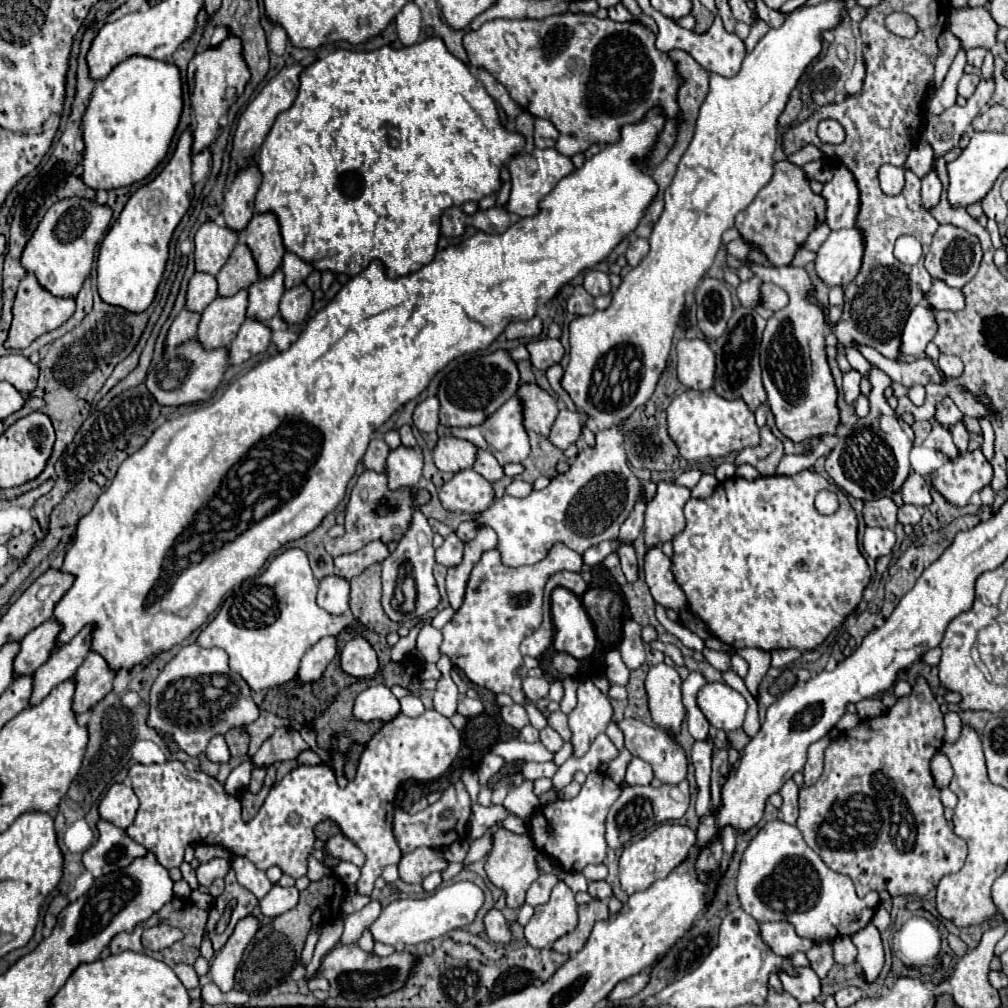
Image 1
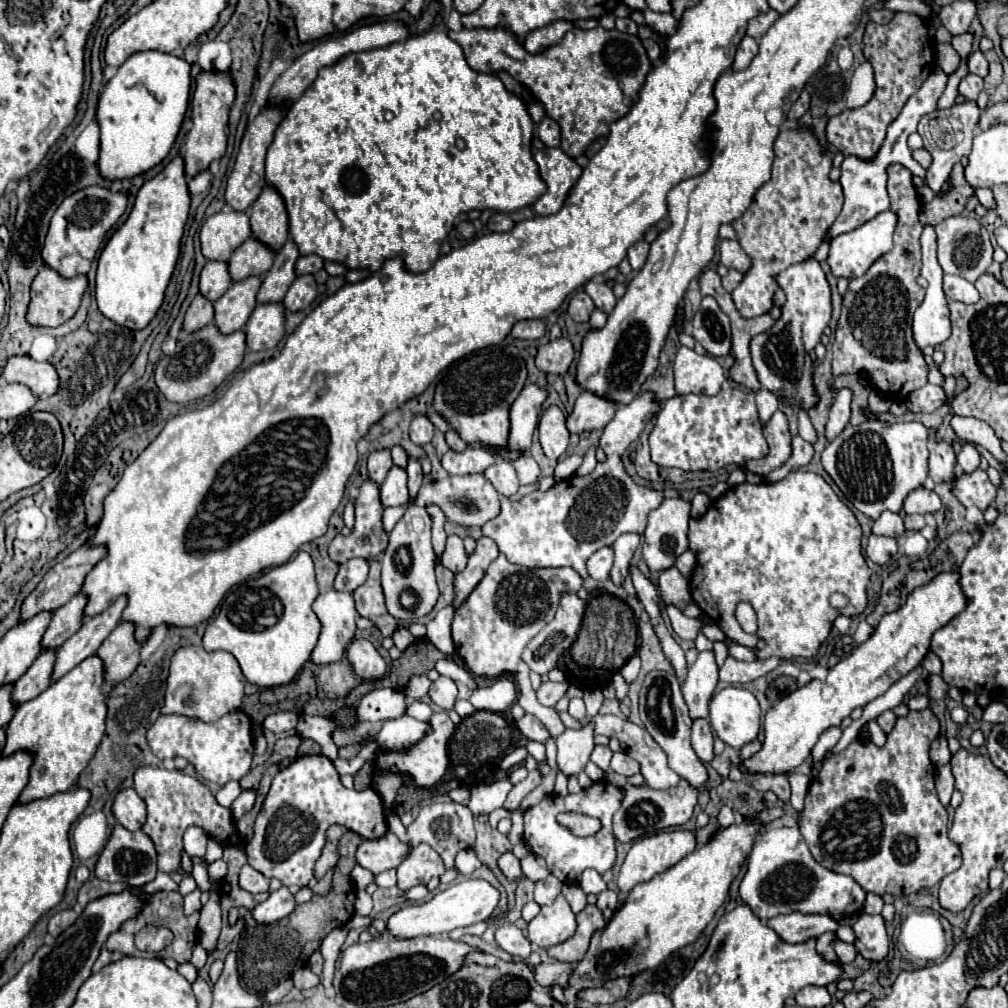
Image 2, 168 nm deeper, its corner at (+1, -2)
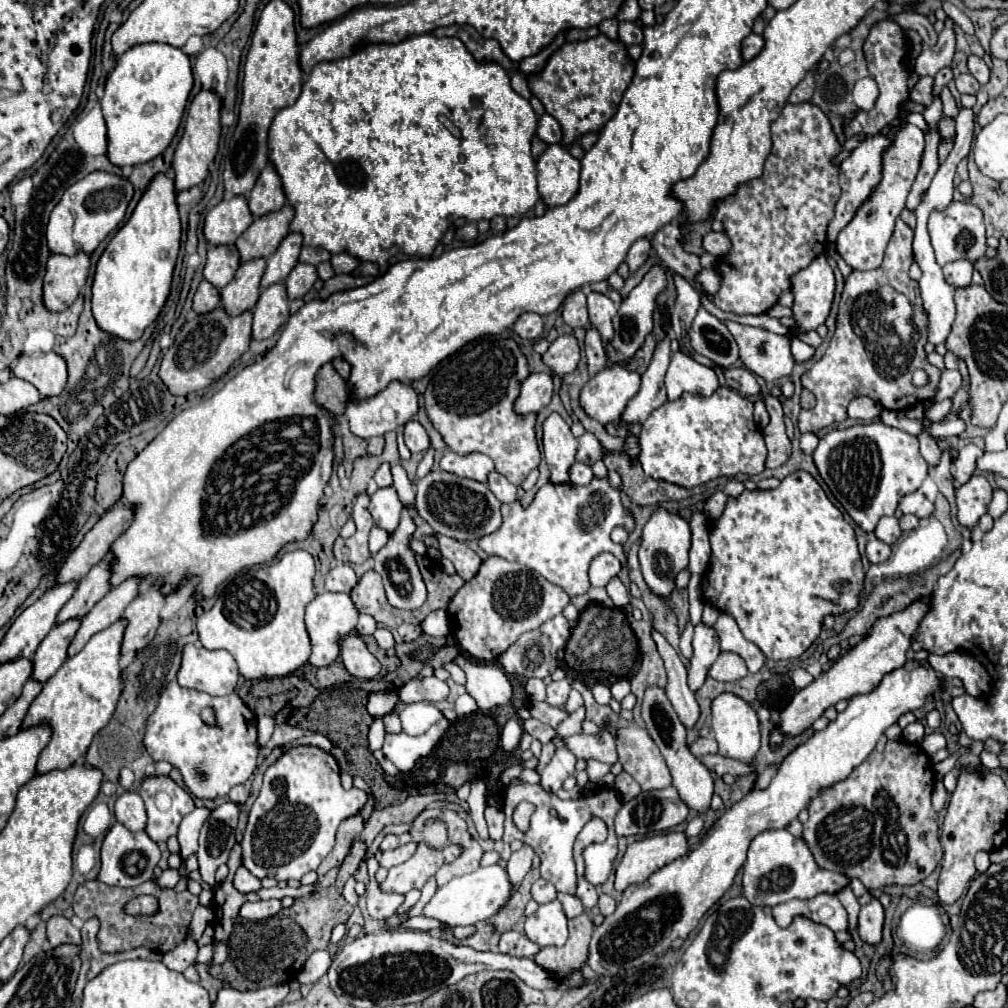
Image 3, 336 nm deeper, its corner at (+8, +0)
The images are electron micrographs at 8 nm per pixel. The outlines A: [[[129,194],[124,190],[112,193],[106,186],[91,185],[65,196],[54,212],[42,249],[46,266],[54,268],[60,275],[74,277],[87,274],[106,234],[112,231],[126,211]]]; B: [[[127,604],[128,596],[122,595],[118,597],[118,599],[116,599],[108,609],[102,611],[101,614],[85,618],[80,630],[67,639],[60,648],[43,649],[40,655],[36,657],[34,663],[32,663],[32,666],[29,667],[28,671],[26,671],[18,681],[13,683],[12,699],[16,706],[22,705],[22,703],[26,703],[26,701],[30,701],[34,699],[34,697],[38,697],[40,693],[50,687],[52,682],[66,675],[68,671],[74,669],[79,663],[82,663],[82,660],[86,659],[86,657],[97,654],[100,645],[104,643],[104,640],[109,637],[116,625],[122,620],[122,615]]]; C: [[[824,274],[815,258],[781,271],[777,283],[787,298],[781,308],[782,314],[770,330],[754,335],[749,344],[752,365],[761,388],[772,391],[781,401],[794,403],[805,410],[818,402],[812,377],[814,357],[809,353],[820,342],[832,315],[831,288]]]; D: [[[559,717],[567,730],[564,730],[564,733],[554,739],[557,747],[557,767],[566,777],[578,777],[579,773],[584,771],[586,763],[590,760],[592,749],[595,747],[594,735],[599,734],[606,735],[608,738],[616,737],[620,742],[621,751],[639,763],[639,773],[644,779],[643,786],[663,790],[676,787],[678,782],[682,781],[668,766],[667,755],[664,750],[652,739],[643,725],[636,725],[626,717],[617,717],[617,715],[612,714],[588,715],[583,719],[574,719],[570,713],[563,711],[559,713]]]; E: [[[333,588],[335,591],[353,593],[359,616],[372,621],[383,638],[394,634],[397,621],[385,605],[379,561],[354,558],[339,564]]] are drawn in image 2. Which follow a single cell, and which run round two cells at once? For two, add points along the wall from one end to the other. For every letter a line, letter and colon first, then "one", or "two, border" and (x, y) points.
A: one
B: two, border (58, 649), (51, 672), (51, 679), (53, 681)
C: one
D: two, border (567, 729), (578, 729), (591, 723), (595, 733)
E: two, border (369, 562), (368, 574), (365, 580), (352, 592)

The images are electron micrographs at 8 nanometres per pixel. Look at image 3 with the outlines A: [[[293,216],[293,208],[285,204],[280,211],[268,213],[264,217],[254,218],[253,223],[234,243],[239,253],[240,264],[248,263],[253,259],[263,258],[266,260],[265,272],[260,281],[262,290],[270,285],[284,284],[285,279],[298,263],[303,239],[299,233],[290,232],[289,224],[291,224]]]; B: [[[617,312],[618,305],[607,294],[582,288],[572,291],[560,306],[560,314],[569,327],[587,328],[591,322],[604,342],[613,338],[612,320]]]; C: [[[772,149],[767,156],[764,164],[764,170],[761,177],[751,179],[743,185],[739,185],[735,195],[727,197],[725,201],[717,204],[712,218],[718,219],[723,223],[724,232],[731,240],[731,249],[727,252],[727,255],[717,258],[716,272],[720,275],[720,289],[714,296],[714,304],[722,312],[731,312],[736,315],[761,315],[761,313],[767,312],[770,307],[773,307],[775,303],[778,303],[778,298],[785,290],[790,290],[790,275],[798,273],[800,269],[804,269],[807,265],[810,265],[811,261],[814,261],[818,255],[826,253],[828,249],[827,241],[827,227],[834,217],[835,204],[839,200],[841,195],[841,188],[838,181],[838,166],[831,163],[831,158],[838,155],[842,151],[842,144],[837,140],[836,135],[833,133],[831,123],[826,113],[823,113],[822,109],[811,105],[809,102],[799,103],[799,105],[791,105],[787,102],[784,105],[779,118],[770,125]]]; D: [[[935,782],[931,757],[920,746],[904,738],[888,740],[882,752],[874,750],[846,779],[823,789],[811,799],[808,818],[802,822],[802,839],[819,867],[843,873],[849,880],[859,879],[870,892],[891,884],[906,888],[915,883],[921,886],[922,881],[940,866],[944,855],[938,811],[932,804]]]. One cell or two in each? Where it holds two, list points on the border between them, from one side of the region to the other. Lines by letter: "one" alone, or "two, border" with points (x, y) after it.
A: two, border (289, 231), (274, 251), (265, 259)
B: two, border (585, 289), (586, 305), (589, 321)
C: one
D: one

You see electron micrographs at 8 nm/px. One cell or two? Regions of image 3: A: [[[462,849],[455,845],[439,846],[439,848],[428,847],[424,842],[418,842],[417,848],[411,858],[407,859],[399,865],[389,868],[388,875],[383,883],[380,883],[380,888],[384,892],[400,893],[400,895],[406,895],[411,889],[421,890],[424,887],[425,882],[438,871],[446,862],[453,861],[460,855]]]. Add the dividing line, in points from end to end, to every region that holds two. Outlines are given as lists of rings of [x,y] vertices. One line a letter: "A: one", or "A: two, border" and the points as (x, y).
A: one

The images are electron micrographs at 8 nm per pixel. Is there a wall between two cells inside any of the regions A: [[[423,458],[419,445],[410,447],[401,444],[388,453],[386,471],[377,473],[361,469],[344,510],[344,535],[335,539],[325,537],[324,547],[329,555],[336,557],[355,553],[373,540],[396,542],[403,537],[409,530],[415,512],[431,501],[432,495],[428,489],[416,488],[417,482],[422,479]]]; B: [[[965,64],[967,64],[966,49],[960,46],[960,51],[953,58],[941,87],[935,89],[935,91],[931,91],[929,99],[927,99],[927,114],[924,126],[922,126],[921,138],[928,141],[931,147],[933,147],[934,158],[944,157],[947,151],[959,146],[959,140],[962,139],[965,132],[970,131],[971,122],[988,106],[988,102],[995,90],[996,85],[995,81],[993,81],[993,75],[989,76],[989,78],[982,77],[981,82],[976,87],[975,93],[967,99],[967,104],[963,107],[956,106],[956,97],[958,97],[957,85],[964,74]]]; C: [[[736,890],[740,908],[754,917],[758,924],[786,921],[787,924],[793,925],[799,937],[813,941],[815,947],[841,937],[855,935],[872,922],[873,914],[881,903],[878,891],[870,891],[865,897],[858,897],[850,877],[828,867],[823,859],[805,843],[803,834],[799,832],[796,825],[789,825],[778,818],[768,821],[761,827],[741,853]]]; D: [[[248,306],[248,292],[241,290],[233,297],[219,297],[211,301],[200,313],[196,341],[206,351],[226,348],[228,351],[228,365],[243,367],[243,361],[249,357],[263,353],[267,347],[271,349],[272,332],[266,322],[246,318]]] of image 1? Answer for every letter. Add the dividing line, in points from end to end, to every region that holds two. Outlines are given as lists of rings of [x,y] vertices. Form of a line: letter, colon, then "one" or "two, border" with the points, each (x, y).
A: two, border (386, 471), (387, 484), (391, 489), (404, 485), (415, 486)
B: two, border (955, 106), (945, 108), (937, 115), (927, 113)
C: one
D: two, border (245, 317), (236, 333), (226, 348)

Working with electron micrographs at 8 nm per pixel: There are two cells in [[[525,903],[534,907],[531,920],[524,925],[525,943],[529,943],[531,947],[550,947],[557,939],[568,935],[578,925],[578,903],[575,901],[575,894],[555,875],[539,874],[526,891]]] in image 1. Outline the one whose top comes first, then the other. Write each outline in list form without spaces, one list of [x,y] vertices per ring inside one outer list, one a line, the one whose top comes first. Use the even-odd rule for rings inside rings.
[[[539,874],[536,881],[533,881],[526,891],[525,903],[531,905],[531,907],[538,907],[538,905],[547,903],[551,896],[551,890],[557,883],[558,877],[555,877],[555,875]]]
[[[563,880],[551,890],[549,901],[534,907],[531,920],[524,925],[525,943],[531,947],[550,947],[578,925],[578,903],[575,894]]]

